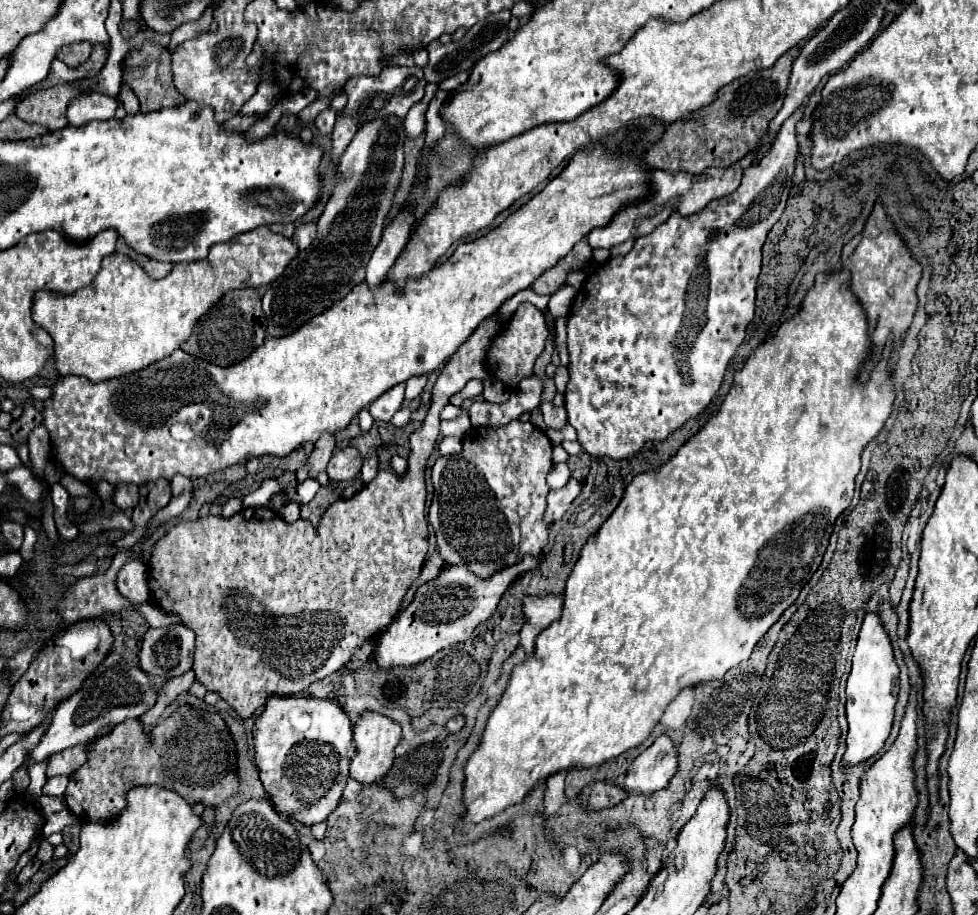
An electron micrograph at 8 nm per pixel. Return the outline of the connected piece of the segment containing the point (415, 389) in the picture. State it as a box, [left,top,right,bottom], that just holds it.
[404,375,426,401]

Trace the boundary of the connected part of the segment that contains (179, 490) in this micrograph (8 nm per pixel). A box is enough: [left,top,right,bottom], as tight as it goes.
[172,475,192,497]

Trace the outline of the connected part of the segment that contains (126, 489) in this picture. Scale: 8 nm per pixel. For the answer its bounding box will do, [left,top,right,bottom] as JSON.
[114,485,138,509]

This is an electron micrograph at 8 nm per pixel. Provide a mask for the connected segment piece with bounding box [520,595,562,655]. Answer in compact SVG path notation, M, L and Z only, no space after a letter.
M528 595L524 599L524 607L528 607L528 617L524 617L524 625L520 629L520 647L526 651L526 655L532 655L538 633L560 619L562 595Z

